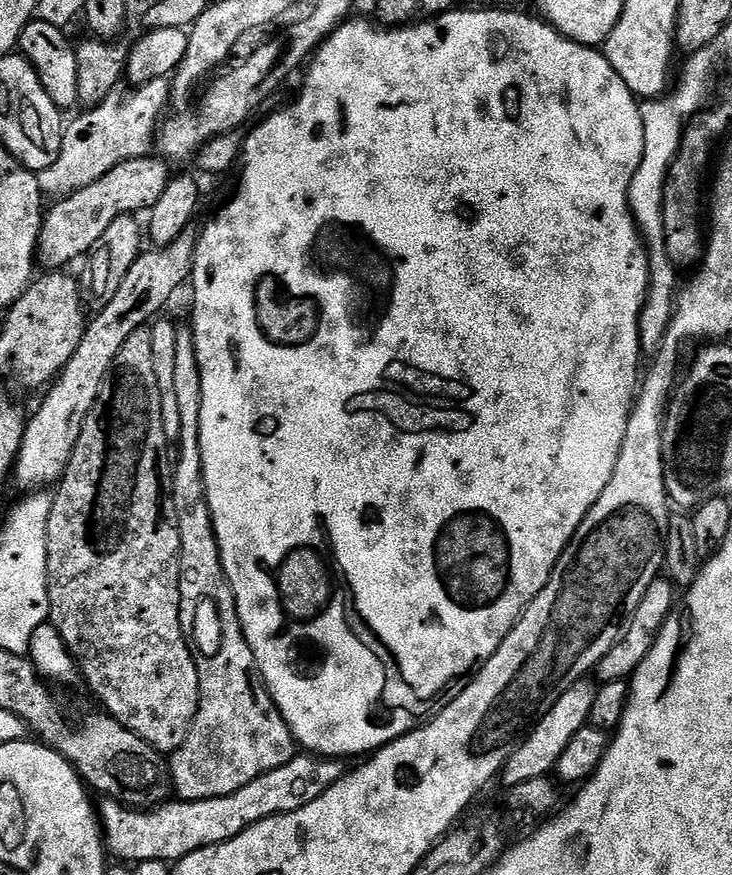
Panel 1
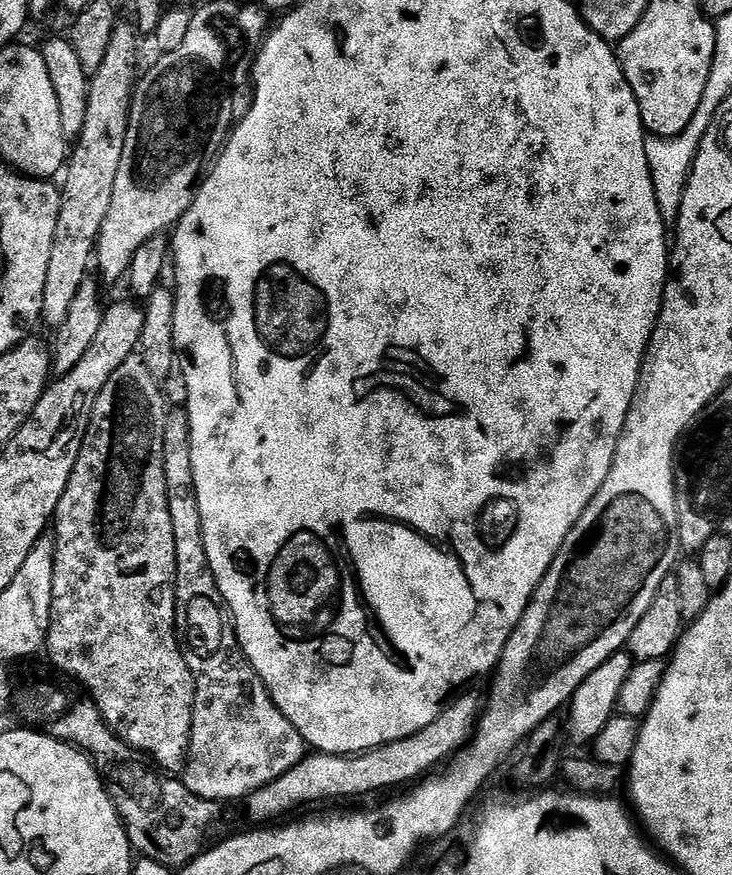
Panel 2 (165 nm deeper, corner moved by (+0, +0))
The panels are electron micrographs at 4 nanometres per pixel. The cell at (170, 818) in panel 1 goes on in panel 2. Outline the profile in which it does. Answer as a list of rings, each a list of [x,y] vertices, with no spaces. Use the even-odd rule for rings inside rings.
[[[467,692],[445,704],[438,718],[430,722],[430,726],[418,730],[418,734],[398,738],[398,742],[386,742],[382,746],[351,756],[335,756],[318,751],[305,755],[293,768],[286,770],[282,778],[276,778],[274,782],[254,790],[254,794],[246,797],[248,816],[256,823],[253,825],[264,826],[269,822],[276,822],[272,820],[302,807],[303,804],[314,804],[318,800],[352,800],[355,796],[372,796],[375,792],[384,792],[399,784],[412,786],[425,779],[433,770],[439,769],[469,739],[473,731],[474,721],[482,711],[482,700],[474,693]]]

